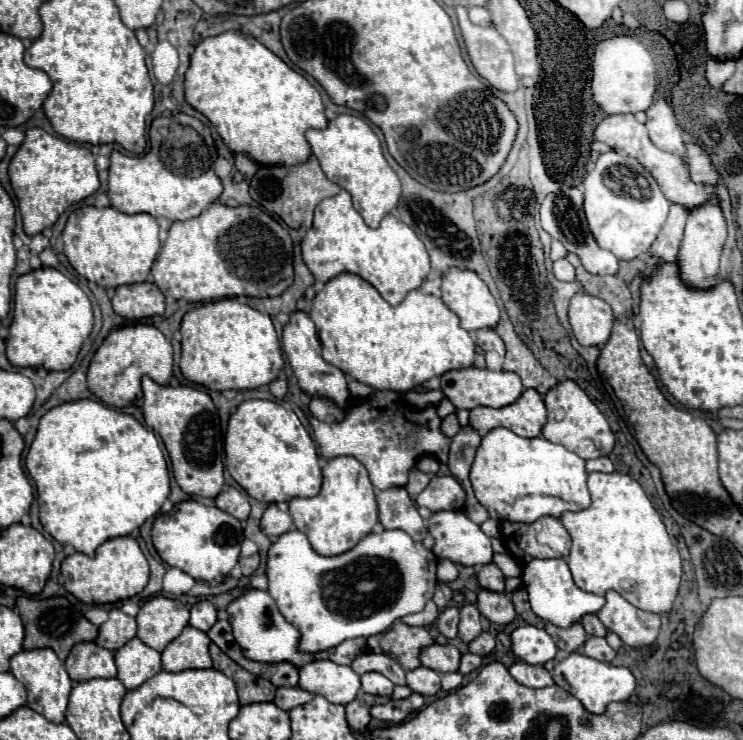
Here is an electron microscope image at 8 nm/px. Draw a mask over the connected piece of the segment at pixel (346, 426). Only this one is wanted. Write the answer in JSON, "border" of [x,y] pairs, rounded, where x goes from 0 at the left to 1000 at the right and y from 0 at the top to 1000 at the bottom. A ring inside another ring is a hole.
{"border":[[[505,530],[497,538],[486,538],[478,549],[467,554],[462,570],[432,570],[419,565],[424,597],[435,619],[445,622],[454,616],[475,616],[497,638],[497,649],[505,659],[518,662],[529,657],[548,654],[548,638],[572,614],[580,614],[594,627],[602,627],[602,611],[607,595],[591,584],[594,568],[585,559],[585,549],[572,554],[559,554],[545,546],[542,535],[534,530]],[[540,597],[540,603],[537,603]]]}

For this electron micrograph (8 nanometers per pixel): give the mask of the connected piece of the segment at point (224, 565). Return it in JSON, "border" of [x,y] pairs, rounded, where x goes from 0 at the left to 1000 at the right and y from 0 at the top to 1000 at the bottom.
{"border":[[[254,676],[236,681],[230,695],[211,697],[206,705],[203,727],[211,749],[222,762],[254,773],[254,778],[262,784],[300,786],[322,757],[327,714],[311,695],[289,684],[276,684],[265,676]]]}

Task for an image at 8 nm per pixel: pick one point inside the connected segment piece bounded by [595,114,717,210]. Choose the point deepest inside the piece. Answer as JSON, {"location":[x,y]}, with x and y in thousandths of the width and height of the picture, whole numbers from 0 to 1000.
{"location":[838,180]}

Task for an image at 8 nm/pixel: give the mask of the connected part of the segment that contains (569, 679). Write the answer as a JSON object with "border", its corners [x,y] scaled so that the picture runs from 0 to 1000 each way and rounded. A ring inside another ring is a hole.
{"border":[[[777,881],[766,884],[760,892],[755,892],[752,897],[747,897],[742,914],[744,914],[744,919],[747,919],[750,927],[760,930],[760,924],[763,924],[763,932],[795,965],[812,962],[820,949],[838,949],[838,946],[844,946],[852,938],[852,932],[855,932],[855,916],[852,916],[852,911],[844,903],[838,903],[838,900],[822,900],[822,897],[798,892],[798,889],[787,886],[787,884],[777,884]]]}

